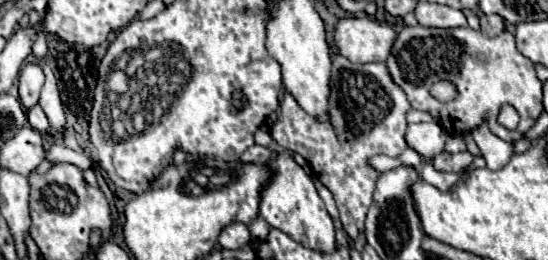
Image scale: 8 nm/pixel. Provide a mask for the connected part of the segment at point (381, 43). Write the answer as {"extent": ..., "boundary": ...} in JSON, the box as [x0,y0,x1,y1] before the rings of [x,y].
{"extent":[336,16,396,62],"boundary":[[[368,16],[342,18],[336,26],[336,46],[352,62],[386,62],[394,46],[396,30]]]}

